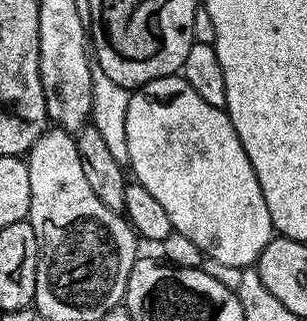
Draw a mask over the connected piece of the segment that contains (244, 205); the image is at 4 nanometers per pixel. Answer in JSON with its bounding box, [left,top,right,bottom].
[126,75,275,269]

